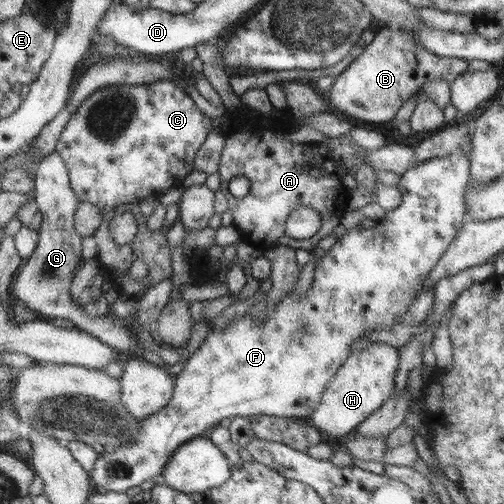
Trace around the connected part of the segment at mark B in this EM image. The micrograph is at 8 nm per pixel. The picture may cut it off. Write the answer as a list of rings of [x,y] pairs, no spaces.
[[[386,27],[380,30],[374,41],[346,70],[337,76],[332,88],[325,94],[331,110],[371,123],[392,121],[402,105],[413,99],[414,106],[424,96],[418,96],[419,88],[433,80],[452,82],[468,70],[468,60],[436,56],[422,50],[410,32]]]

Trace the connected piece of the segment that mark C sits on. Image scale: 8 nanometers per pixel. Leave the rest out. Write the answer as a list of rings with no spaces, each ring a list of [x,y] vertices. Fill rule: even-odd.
[[[175,80],[153,83],[108,85],[95,90],[82,102],[61,133],[55,152],[66,163],[69,181],[79,202],[91,202],[101,211],[139,203],[147,196],[160,197],[176,180],[191,176],[198,149],[212,131],[212,120],[198,109]]]

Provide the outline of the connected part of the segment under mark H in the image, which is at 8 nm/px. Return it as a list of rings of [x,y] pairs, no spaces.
[[[374,342],[360,352],[351,353],[322,393],[321,403],[309,416],[312,424],[319,431],[326,432],[337,439],[350,434],[395,394],[398,369],[399,349],[387,343]]]

